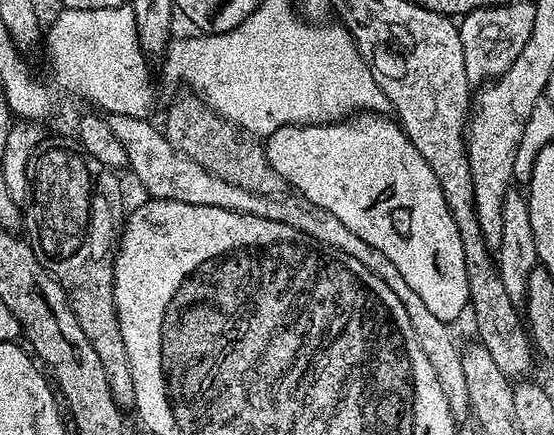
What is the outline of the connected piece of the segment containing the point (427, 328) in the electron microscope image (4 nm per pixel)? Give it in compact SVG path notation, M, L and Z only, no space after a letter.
M112 114L109 115L108 121L112 132L116 132L117 138L120 139L120 144L124 144L128 170L134 173L135 180L147 190L150 198L215 206L224 208L228 212L240 212L248 216L260 216L264 220L276 220L276 224L288 224L288 228L296 228L296 232L304 232L320 244L331 246L340 252L348 252L348 256L360 260L364 268L380 276L380 280L384 280L384 284L388 284L388 288L392 288L392 292L396 292L396 296L404 304L408 312L408 320L412 320L412 332L416 332L416 344L420 344L424 356L428 356L428 364L436 368L440 388L444 388L444 396L448 396L448 404L452 412L456 416L471 413L460 346L454 343L454 338L450 335L451 327L444 320L439 320L424 304L424 300L420 300L419 294L405 282L404 276L400 276L400 268L396 268L396 264L392 264L392 260L388 260L384 252L376 252L372 244L360 240L360 236L356 236L356 232L351 232L341 220L332 216L328 208L320 208L320 204L312 204L312 200L308 200L302 194L287 192L281 194L279 198L264 196L256 192L248 192L248 188L240 188L240 184L232 184L208 172L208 168L204 168L199 162L192 160L187 154L181 154L176 148L172 148L165 133L159 127L157 130L146 118Z

